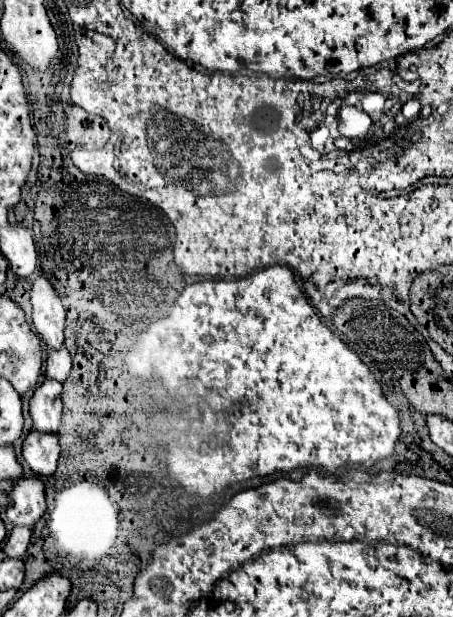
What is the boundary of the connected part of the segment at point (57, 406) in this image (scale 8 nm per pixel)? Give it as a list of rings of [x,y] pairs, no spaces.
[[[47,377],[43,385],[33,391],[29,413],[37,431],[57,433],[61,425],[61,383]]]

